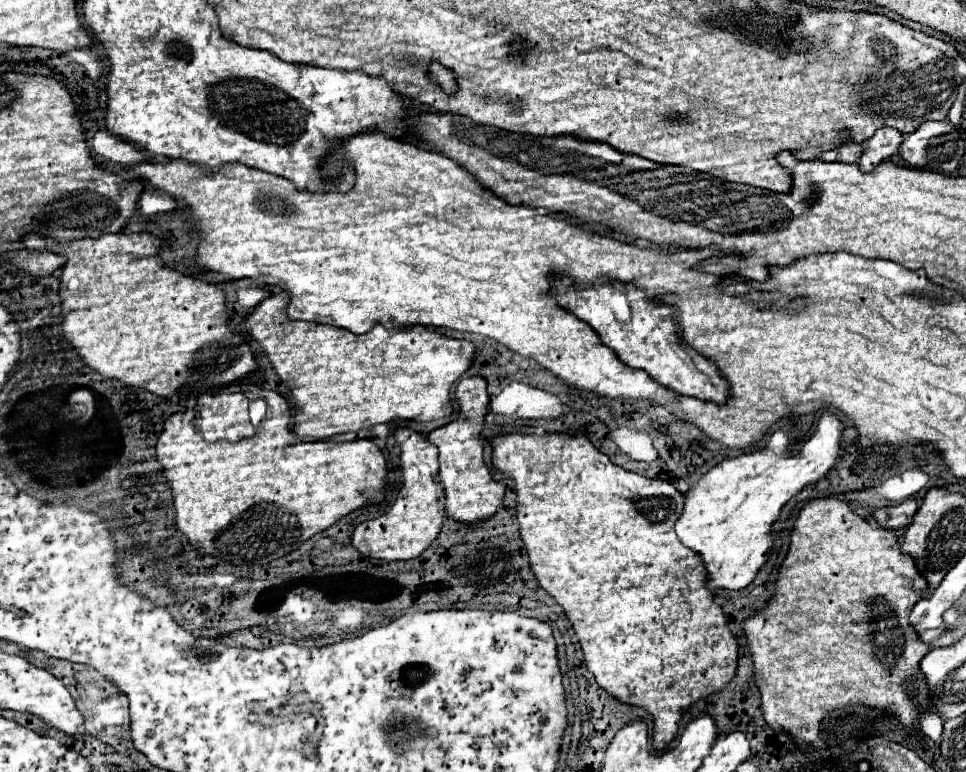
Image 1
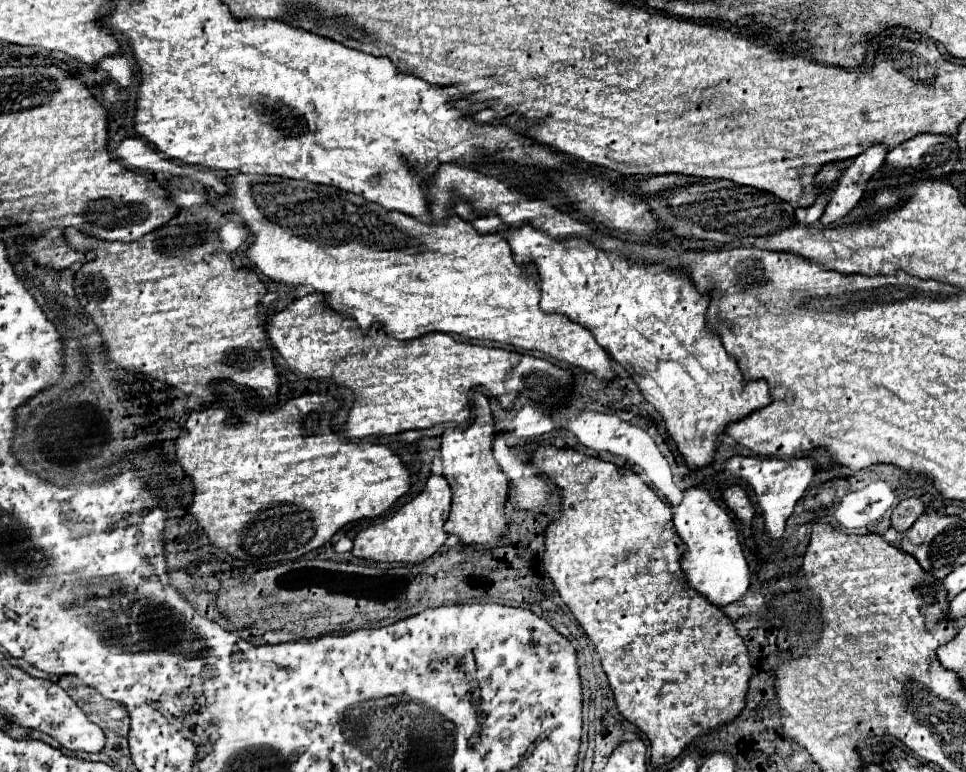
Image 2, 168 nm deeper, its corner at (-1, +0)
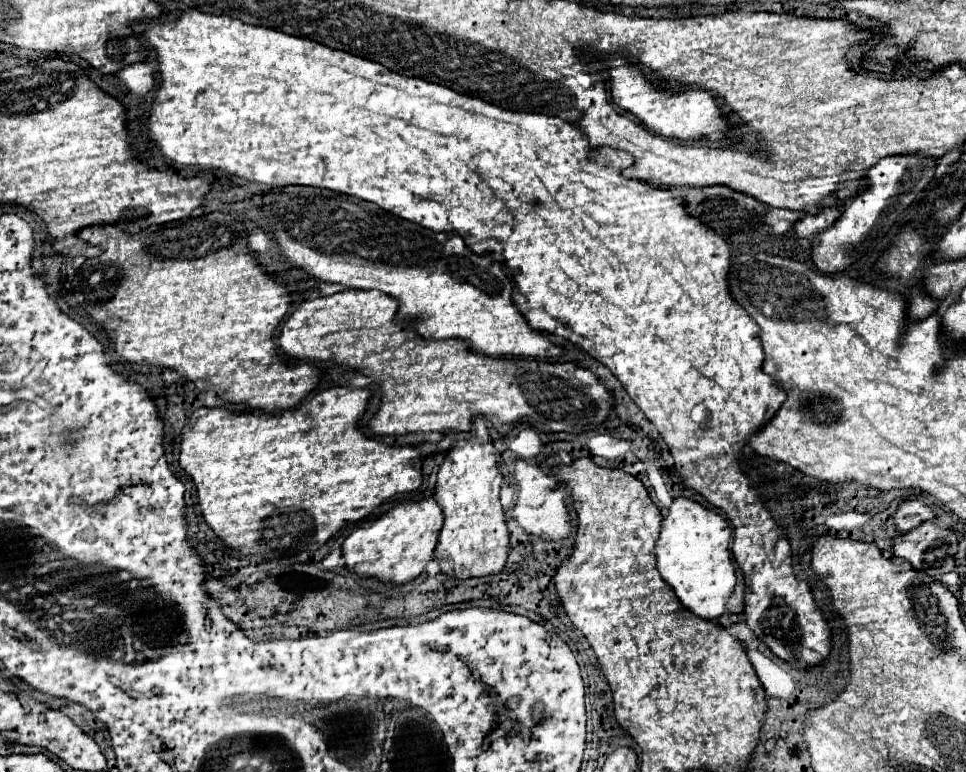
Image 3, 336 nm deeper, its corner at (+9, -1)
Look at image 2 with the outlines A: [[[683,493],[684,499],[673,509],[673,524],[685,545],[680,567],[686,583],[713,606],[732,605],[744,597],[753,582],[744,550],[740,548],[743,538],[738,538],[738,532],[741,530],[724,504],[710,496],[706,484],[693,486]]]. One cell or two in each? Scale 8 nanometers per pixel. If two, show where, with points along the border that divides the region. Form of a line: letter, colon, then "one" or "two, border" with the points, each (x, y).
A: one

